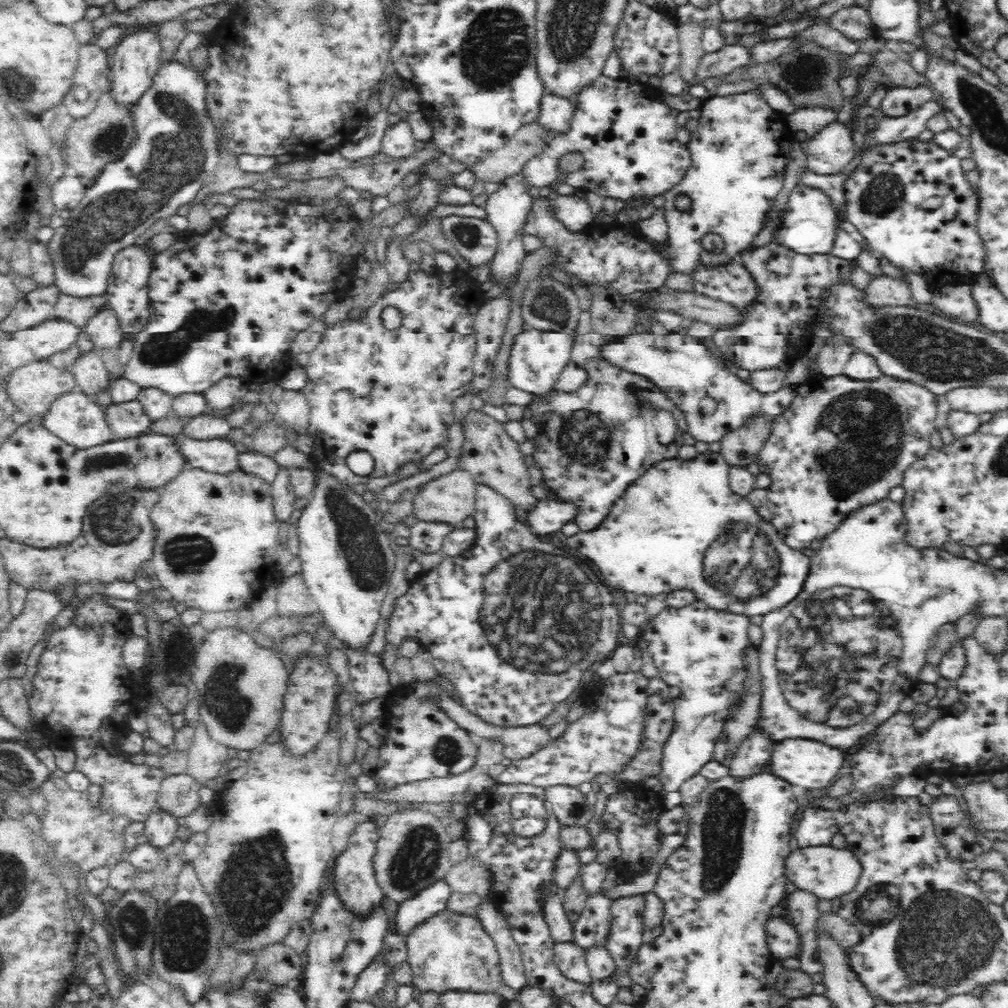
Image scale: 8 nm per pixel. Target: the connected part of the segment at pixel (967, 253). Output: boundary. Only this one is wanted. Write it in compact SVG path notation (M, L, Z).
M912 139L880 145L863 155L859 155L857 167L851 172L848 180L845 180L843 186L847 202L845 216L863 234L862 243L871 245L895 267L901 268L914 278L923 295L929 295L946 285L963 285L965 282L969 284L976 276L982 275L984 268L984 246L980 246L980 238L976 238L977 192L974 192L974 190L977 190L977 188L972 188L970 179L971 172L967 167L967 163L952 155L950 151L944 150L934 141L924 142Z

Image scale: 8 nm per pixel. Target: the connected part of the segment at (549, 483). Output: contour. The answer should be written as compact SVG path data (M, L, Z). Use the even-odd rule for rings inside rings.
M597 358L575 367L574 374L567 383L557 387L546 396L537 396L537 399L524 410L523 421L530 427L529 437L534 446L531 458L535 469L541 472L542 485L550 495L559 495L560 498L571 500L579 506L579 513L572 522L579 527L580 531L596 530L604 522L604 518L610 514L612 502L615 503L624 494L624 490L636 478L640 478L652 464L664 458L679 458L681 440L675 440L669 445L658 441L652 422L654 411L643 410L641 406L638 406L641 401L646 400L656 409L670 411L674 415L680 412L669 401L669 398L646 377L636 376L608 363L605 359Z

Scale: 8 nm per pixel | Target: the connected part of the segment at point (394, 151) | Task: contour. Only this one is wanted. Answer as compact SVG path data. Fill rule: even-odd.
M397 115L385 131L381 150L392 159L406 158L419 151L420 144L415 141L410 125Z

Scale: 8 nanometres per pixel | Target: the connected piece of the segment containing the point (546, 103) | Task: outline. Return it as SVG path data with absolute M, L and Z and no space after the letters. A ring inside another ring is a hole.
M545 94L540 100L540 114L535 122L548 129L553 135L566 134L571 127L571 120L574 112L574 104L568 102L567 96Z

